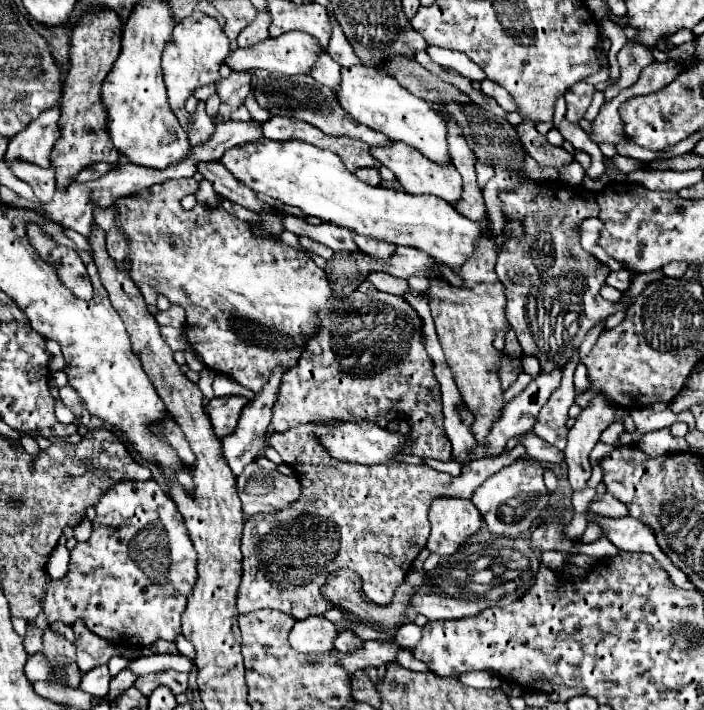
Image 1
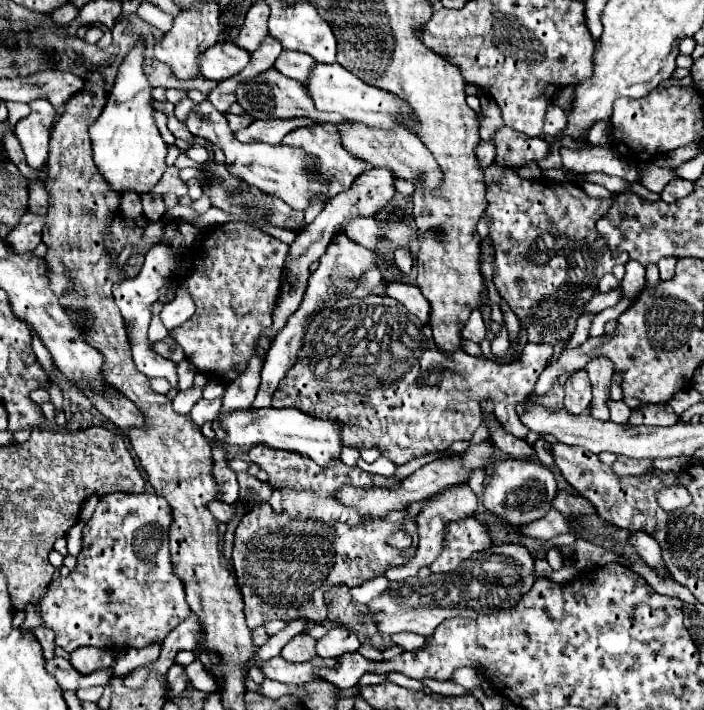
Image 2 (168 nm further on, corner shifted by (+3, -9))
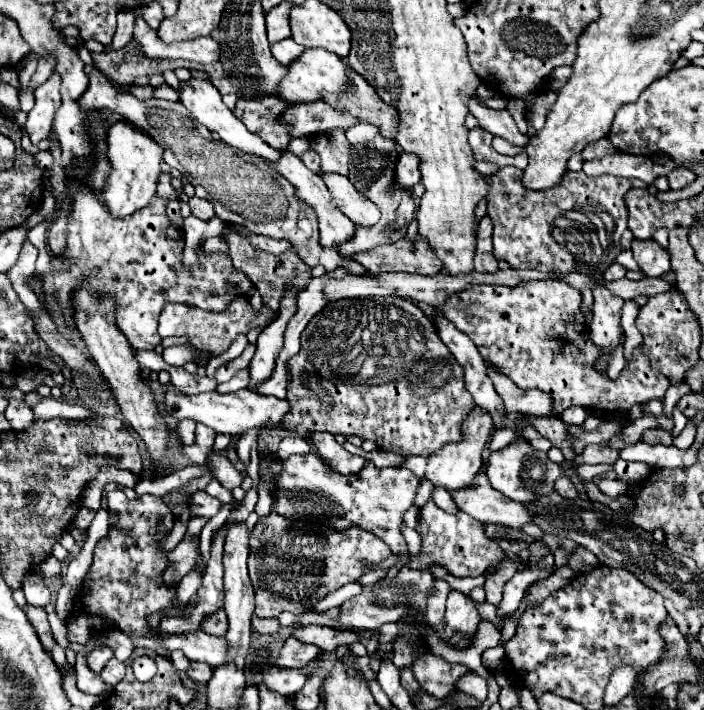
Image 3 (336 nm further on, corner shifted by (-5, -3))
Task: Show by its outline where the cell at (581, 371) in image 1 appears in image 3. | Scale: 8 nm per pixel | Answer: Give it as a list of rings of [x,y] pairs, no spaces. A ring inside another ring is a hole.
[[[574,407],[572,411],[564,411],[560,415],[560,419],[562,419],[564,425],[582,425],[586,415],[588,415],[588,411],[584,407]]]

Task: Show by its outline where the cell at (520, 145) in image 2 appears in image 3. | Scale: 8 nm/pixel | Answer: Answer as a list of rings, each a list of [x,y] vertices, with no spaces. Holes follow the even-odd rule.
[[[476,97],[468,99],[466,101],[468,105],[468,113],[476,117],[478,125],[486,131],[490,131],[492,135],[498,135],[498,137],[504,137],[506,141],[510,141],[512,145],[518,145],[518,147],[526,147],[528,143],[528,135],[520,135],[512,115],[504,109],[504,111],[496,111],[496,109],[488,109],[484,105],[480,105],[480,101]]]

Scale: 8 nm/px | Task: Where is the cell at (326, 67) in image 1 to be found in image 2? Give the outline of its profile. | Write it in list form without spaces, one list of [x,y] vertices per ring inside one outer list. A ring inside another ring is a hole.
[[[282,51],[280,57],[276,59],[276,69],[290,77],[290,79],[296,79],[300,83],[306,83],[316,61],[312,61],[312,57],[304,55],[304,53],[296,53],[296,51]]]

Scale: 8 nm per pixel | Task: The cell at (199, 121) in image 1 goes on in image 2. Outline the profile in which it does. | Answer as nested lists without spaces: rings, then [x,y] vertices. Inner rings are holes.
[[[182,99],[178,105],[176,105],[176,119],[180,121],[180,123],[186,123],[188,121],[188,117],[190,117],[190,113],[192,113],[192,109],[194,109],[194,101],[192,99]]]

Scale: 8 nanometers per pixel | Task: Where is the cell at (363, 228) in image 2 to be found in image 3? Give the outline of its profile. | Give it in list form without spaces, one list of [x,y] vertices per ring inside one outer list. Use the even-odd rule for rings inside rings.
[[[326,173],[324,183],[328,187],[328,191],[332,193],[336,207],[348,215],[356,225],[362,227],[370,227],[376,225],[376,221],[380,219],[380,211],[374,203],[368,203],[368,199],[364,199],[360,195],[360,191],[356,191],[356,187],[352,187],[350,179],[338,173]]]

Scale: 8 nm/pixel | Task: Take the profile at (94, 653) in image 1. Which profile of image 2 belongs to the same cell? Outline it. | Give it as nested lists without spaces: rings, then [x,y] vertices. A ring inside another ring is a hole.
[[[80,647],[70,653],[70,663],[80,673],[88,675],[98,669],[108,669],[114,663],[114,655],[108,649],[96,649],[96,647]]]

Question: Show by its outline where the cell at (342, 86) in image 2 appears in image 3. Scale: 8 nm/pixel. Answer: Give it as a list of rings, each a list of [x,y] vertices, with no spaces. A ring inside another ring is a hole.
[[[306,49],[298,59],[288,65],[288,73],[280,79],[276,87],[276,95],[290,103],[310,103],[322,99],[322,91],[342,93],[348,87],[346,67],[340,57],[324,51],[324,49]]]

